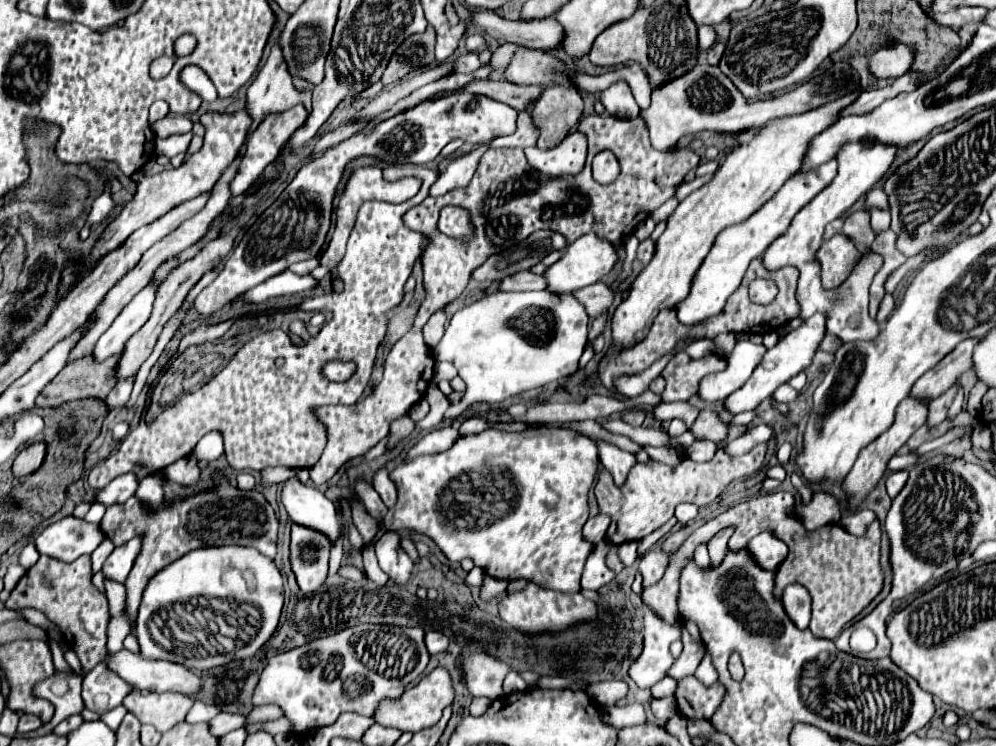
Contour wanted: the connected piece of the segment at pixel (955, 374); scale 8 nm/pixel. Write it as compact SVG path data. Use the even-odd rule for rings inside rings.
M963 340L951 354L947 354L933 370L929 370L927 374L923 374L923 378L919 378L919 382L915 382L911 396L919 396L923 400L933 400L939 394L943 394L947 388L951 388L963 372L973 368L973 348L975 348L977 340Z

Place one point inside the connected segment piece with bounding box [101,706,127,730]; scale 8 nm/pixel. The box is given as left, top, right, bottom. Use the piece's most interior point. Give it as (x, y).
(113, 718)

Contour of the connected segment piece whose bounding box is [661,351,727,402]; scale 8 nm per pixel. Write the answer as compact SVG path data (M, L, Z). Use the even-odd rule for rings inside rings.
M684 351L678 352L661 372L667 386L661 394L661 402L681 400L687 402L697 394L699 382L709 372L719 372L727 368L727 360L719 354L709 354L705 358L692 359Z

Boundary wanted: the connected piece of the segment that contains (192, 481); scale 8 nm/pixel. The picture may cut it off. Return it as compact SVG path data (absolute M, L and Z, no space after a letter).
M189 456L189 458L181 458L179 462L173 462L165 470L165 476L179 486L195 486L201 478L201 472L197 468L197 458Z

